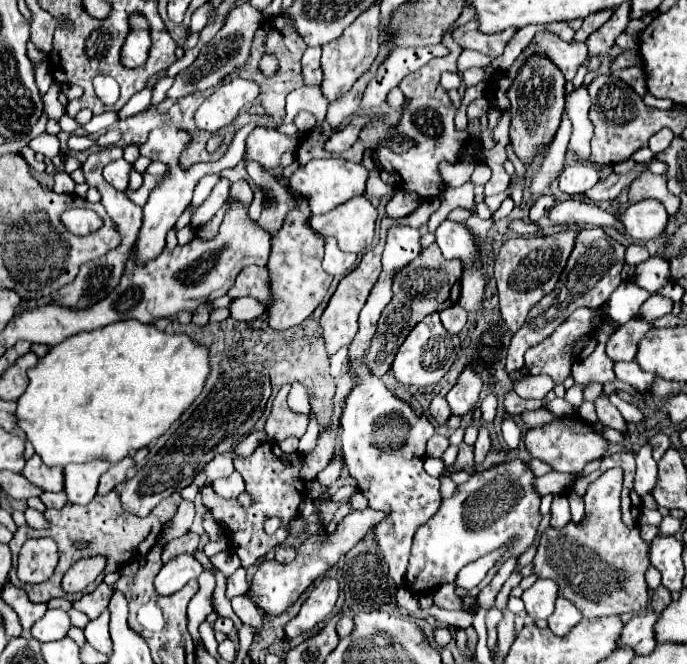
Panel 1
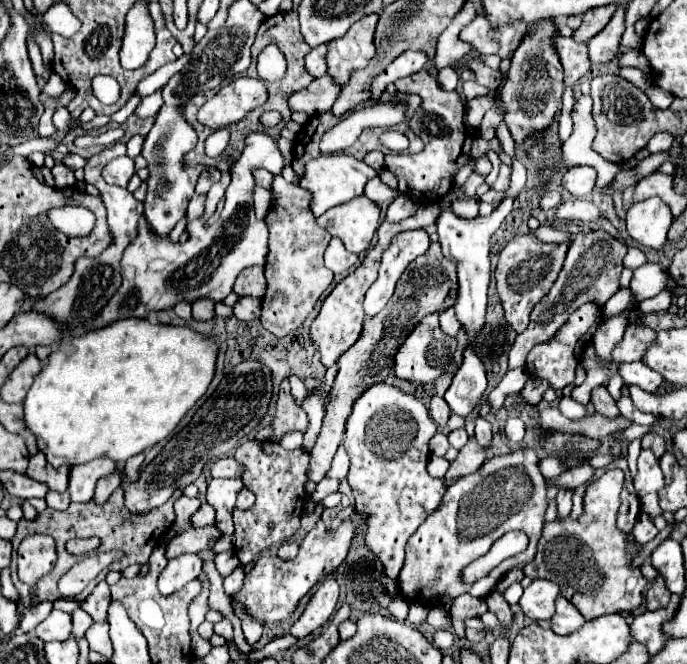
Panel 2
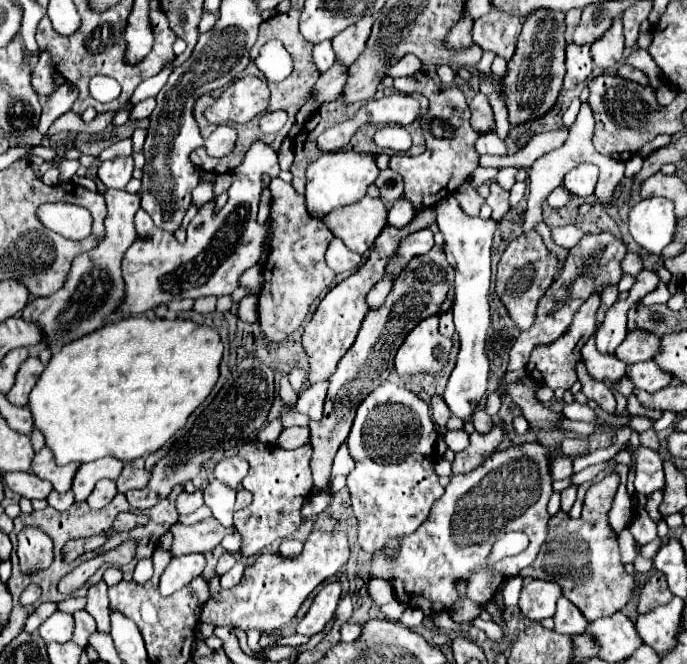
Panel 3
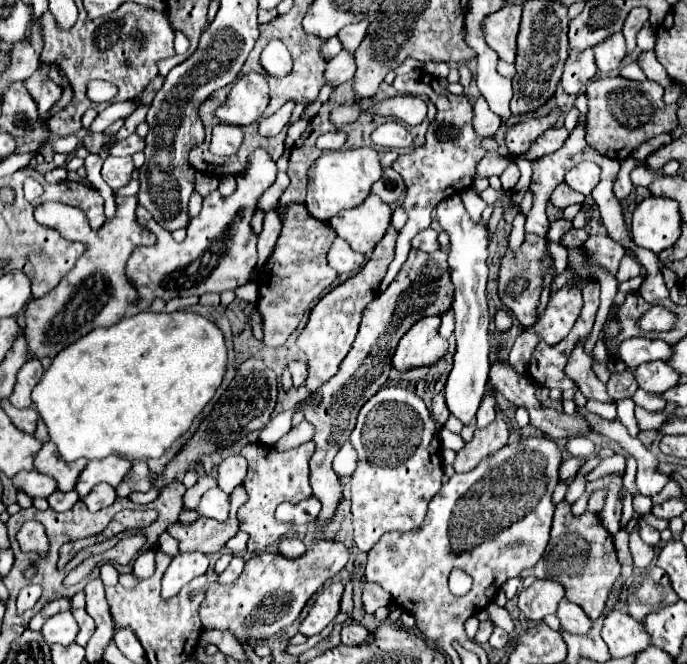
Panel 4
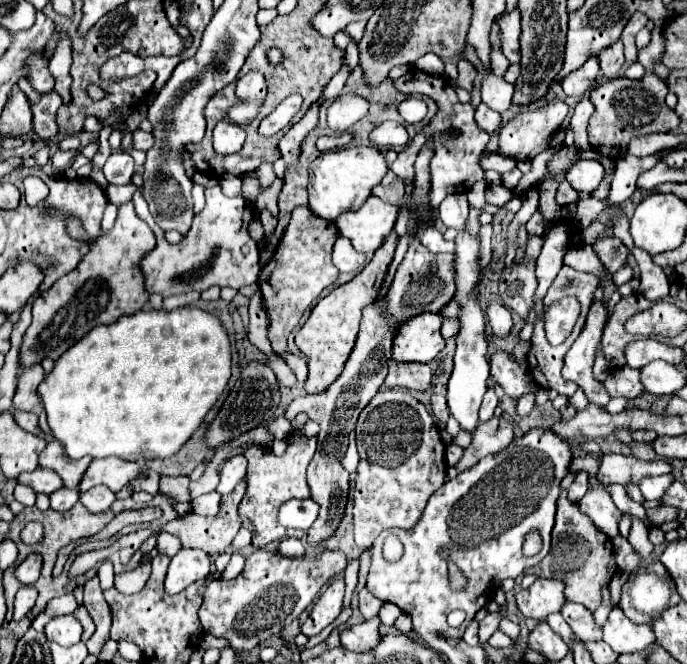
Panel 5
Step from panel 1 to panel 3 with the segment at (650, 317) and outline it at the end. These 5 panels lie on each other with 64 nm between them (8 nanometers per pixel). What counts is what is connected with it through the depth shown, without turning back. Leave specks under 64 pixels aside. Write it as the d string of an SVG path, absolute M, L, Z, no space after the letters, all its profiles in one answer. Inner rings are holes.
M662 282L658 288L656 288L656 292L652 292L652 294L648 294L642 302L646 304L646 306L652 306L652 304L666 304L670 300L670 292L668 292L668 288L666 288L666 284Z

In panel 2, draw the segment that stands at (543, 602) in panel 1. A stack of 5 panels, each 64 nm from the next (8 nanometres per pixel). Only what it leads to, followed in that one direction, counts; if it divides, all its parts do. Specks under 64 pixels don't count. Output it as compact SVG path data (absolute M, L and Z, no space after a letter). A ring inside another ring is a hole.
M534 580L522 594L520 606L530 620L550 620L560 588L552 580Z

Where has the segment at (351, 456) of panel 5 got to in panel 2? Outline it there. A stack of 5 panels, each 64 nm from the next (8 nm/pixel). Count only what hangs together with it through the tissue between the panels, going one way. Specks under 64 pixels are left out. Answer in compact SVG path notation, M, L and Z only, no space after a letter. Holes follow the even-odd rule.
M340 446L338 452L336 452L336 456L334 456L334 460L332 460L330 470L326 472L326 478L338 478L338 480L346 478L346 474L348 474L348 466L350 466L348 454L346 454L346 450Z

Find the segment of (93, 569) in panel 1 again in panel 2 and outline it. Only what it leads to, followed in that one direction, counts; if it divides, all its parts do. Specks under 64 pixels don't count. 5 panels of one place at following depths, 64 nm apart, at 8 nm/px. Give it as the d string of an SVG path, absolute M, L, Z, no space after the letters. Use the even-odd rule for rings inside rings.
M106 552L102 556L90 556L76 562L58 582L62 596L78 596L90 580L94 580L110 562L118 560L118 552Z

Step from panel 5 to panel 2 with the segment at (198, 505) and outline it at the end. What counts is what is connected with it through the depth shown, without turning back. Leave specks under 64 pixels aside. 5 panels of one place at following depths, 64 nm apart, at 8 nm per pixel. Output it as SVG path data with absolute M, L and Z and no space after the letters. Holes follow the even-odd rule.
M232 478L232 480L210 480L208 484L208 504L214 506L216 510L216 526L222 528L222 534L232 534L232 508L236 502L236 494L244 488L242 480Z

